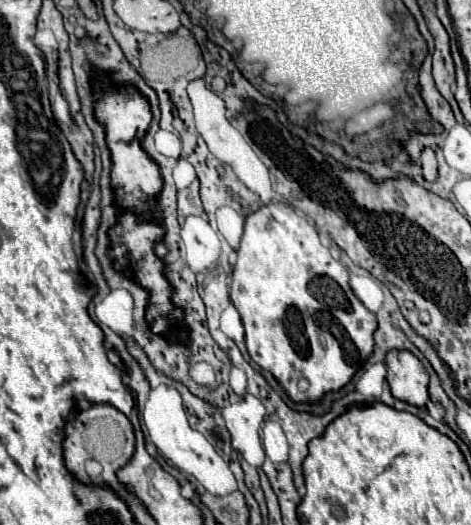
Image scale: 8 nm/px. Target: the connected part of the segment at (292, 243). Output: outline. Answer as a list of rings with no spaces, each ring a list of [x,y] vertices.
[[[272,200],[268,206],[246,216],[244,236],[232,274],[230,300],[242,316],[250,358],[262,370],[270,372],[294,402],[318,404],[326,392],[342,390],[374,350],[378,322],[354,296],[346,266],[334,260],[330,250],[322,246],[316,228],[284,202]]]

